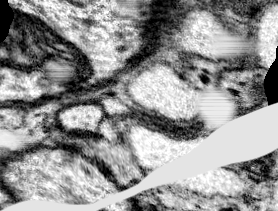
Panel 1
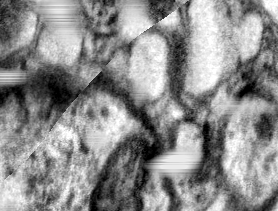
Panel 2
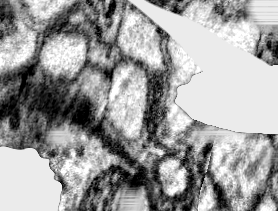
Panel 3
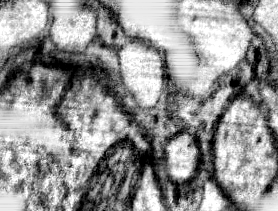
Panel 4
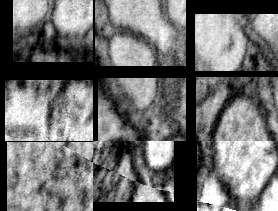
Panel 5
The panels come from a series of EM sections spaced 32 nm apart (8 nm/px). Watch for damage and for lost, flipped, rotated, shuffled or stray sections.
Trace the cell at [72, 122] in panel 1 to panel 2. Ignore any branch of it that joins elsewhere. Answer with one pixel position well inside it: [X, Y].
[190, 140]

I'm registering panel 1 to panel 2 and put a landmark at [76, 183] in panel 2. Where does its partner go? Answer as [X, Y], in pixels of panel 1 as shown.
[52, 4]

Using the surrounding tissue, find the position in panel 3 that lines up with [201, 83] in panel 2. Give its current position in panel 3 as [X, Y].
[175, 125]

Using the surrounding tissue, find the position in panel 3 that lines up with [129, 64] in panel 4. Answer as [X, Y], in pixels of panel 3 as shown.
[119, 89]

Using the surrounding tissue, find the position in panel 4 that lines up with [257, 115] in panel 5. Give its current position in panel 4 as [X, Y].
[259, 114]

